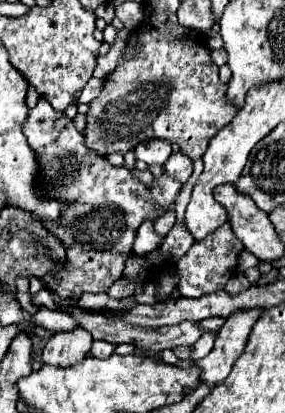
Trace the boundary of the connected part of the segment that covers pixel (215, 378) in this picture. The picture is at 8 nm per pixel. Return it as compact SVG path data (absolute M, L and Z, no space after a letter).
M244 309L232 313L232 317L226 319L226 323L220 327L216 335L214 349L204 359L196 361L196 365L202 369L204 383L214 387L228 377L234 361L242 355L250 329L254 321L260 317L260 313L260 309Z

